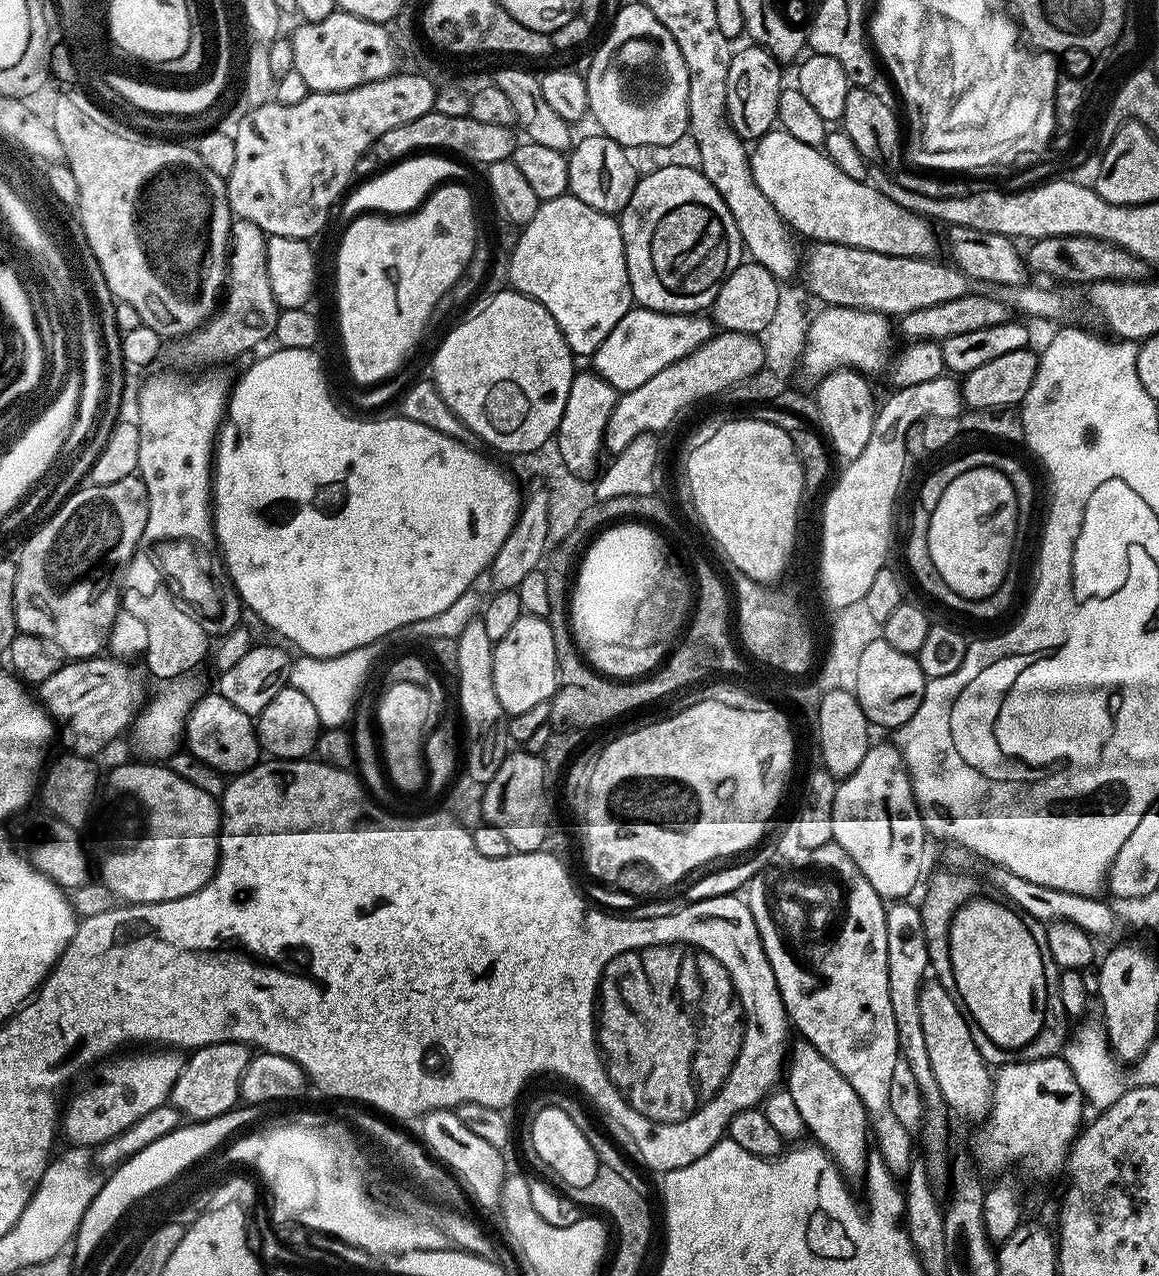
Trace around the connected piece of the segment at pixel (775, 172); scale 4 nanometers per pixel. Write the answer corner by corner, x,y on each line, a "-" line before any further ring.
773,130
755,141
750,159
758,190
774,202
774,210
793,233
809,236
812,242
849,244
887,256
937,255
929,221
898,206
898,202
890,202
871,183
855,180
856,176
844,172
827,151
798,142
783,130

